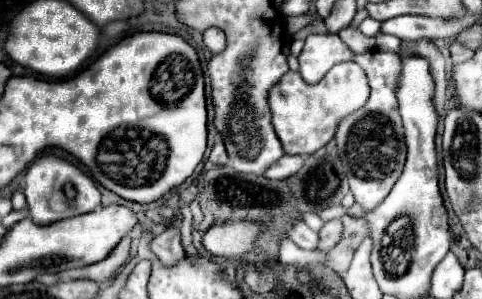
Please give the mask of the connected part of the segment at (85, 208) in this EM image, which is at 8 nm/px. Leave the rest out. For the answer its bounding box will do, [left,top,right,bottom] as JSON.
[23,154,101,224]

